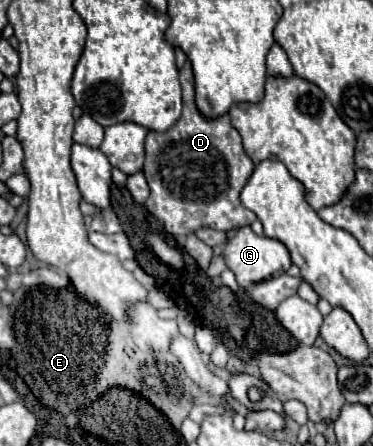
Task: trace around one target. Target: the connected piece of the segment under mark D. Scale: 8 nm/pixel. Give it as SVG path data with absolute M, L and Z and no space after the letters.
M187 61L179 71L183 89L183 113L181 119L165 133L147 133L145 139L145 177L151 187L151 195L145 203L149 213L163 223L169 235L185 237L201 227L217 231L231 231L251 225L257 217L245 209L239 201L239 193L253 173L253 161L245 155L241 135L231 125L229 115L219 119L205 119L195 107L193 71Z

